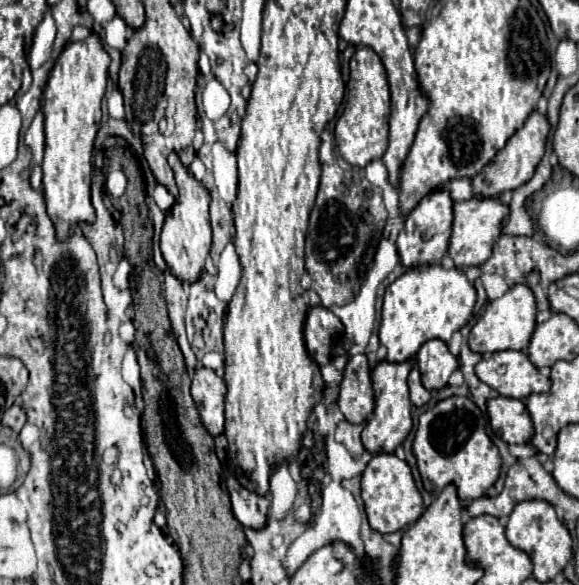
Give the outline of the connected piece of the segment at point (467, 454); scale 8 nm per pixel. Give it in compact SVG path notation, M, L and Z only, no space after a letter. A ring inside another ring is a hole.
M462 396L446 398L432 410L420 414L412 452L416 456L424 488L436 494L442 492L446 484L454 484L460 500L476 500L484 496L486 490L496 482L502 464L498 448L486 434L484 414L472 400Z

